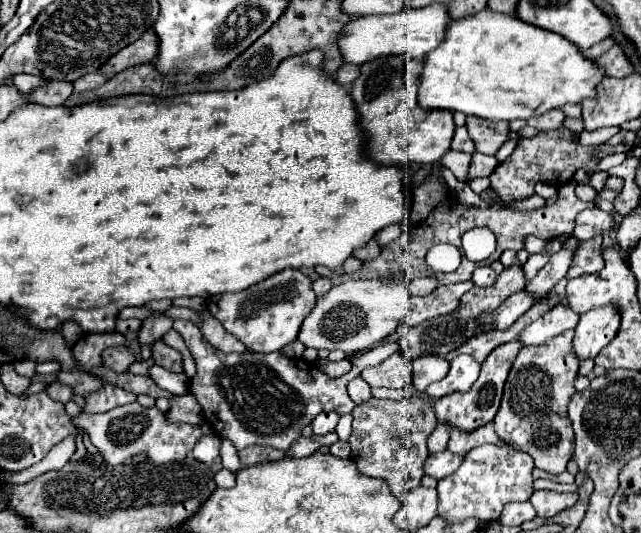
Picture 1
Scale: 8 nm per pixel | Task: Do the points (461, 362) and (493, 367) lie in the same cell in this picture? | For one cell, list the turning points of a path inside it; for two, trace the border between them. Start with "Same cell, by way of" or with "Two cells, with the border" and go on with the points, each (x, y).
Two cells, with the border (436, 402), (437, 399), (456, 392), (470, 391), (473, 383), (478, 379), (481, 370), (480, 364)

